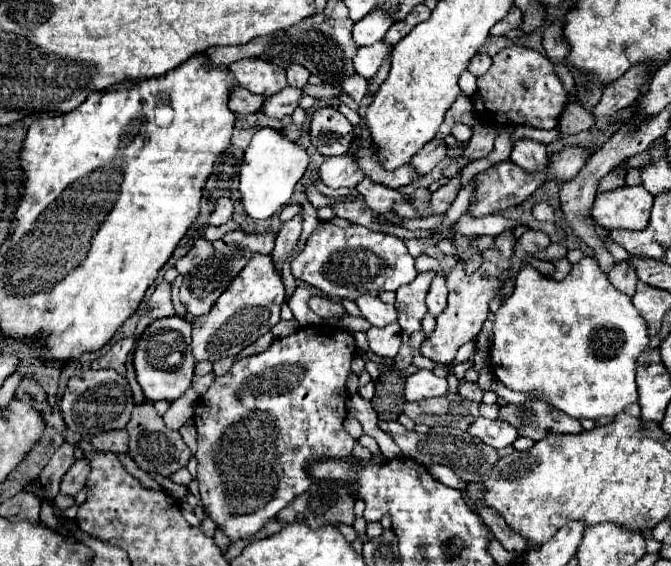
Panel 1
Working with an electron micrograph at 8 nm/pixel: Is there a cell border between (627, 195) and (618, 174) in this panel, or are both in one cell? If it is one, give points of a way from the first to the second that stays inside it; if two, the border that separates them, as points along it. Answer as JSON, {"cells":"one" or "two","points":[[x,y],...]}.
{"cells":"two","points":[[597,194],[602,194],[602,192],[609,192],[610,190],[616,190],[616,188],[621,188],[625,185]]}

